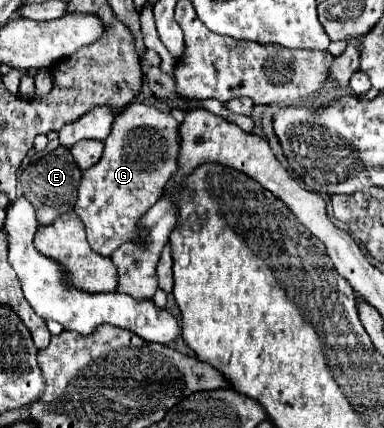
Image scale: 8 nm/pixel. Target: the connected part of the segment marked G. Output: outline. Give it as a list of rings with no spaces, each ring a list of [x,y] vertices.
[[[133,102],[123,112],[117,114],[111,126],[111,134],[105,140],[105,150],[101,160],[83,172],[83,178],[79,184],[79,200],[75,204],[75,214],[85,224],[87,242],[97,254],[109,256],[123,242],[133,240],[139,218],[163,196],[165,184],[171,180],[171,176],[177,170],[177,160],[179,160],[177,130],[179,130],[177,120],[167,110],[161,110],[153,104]]]

